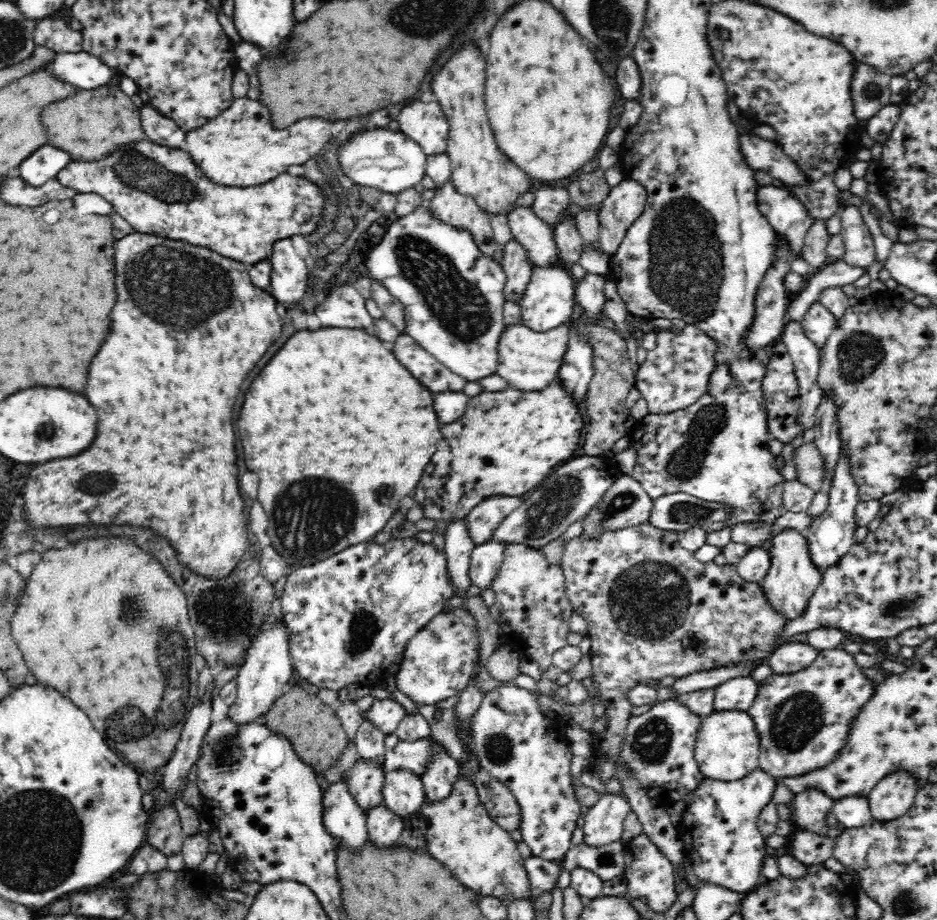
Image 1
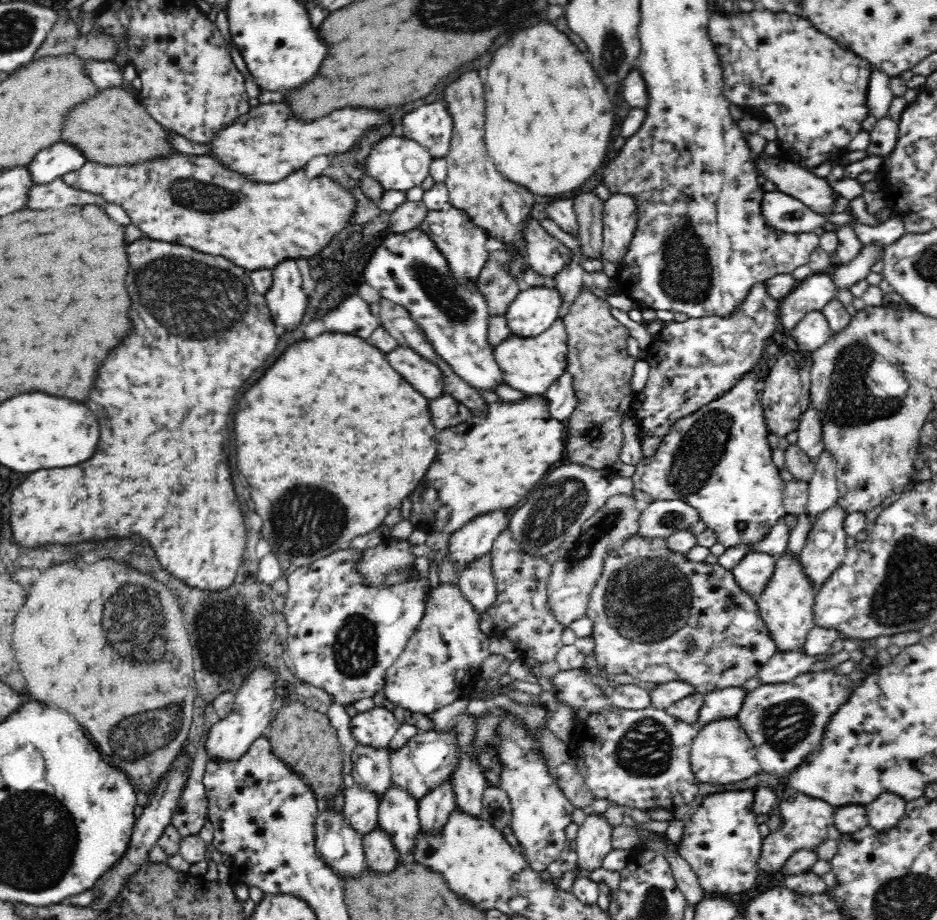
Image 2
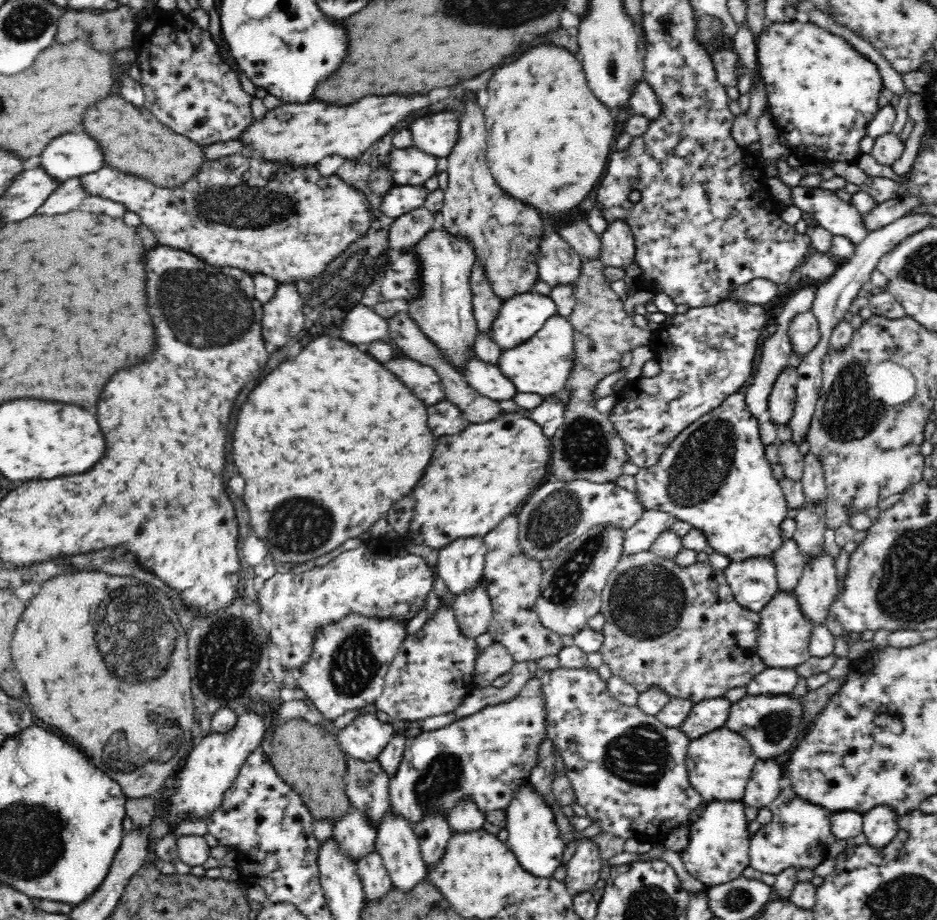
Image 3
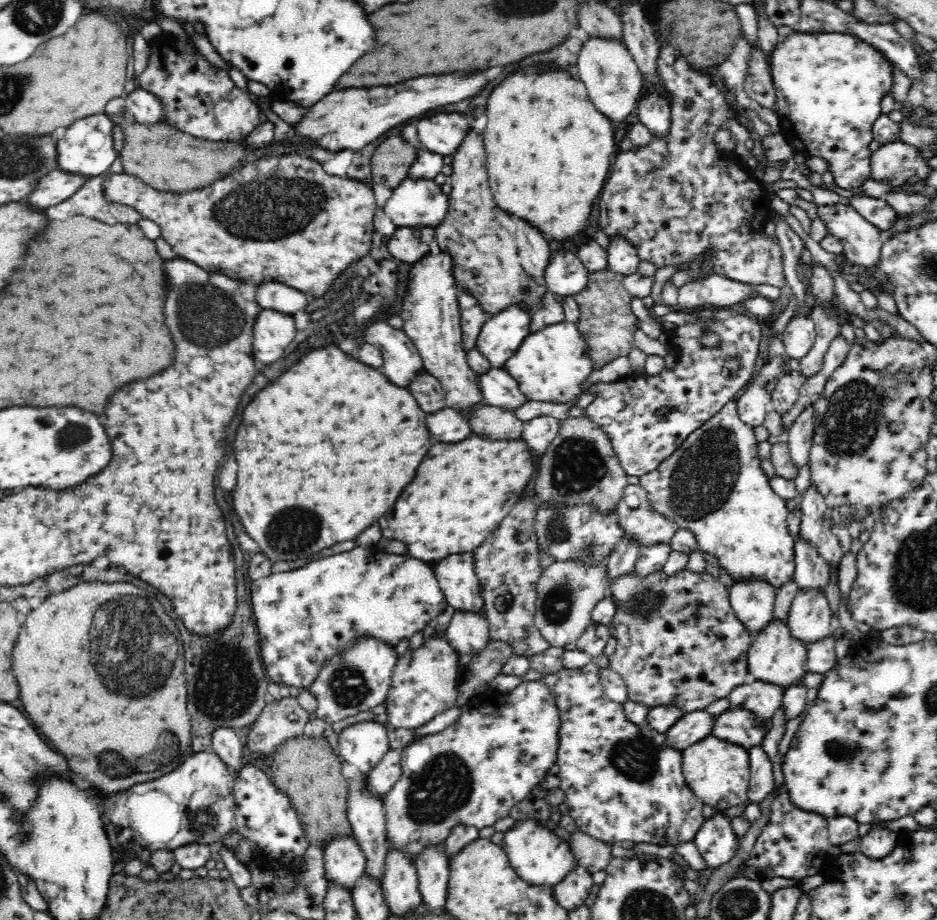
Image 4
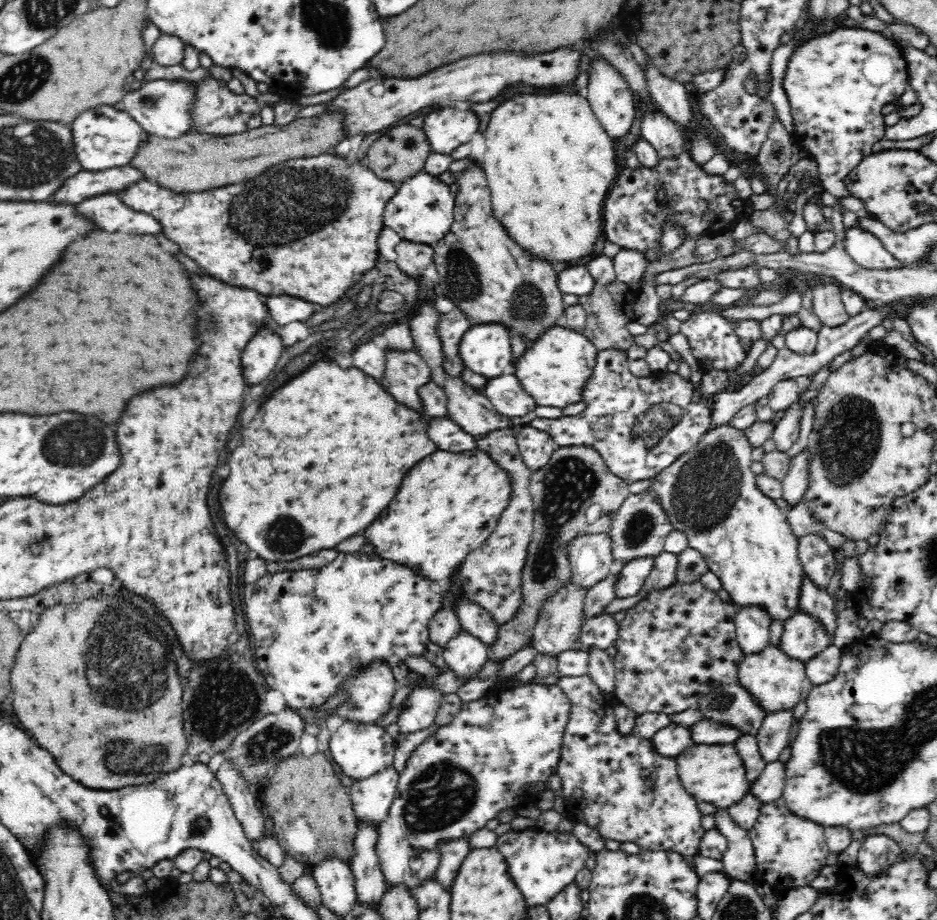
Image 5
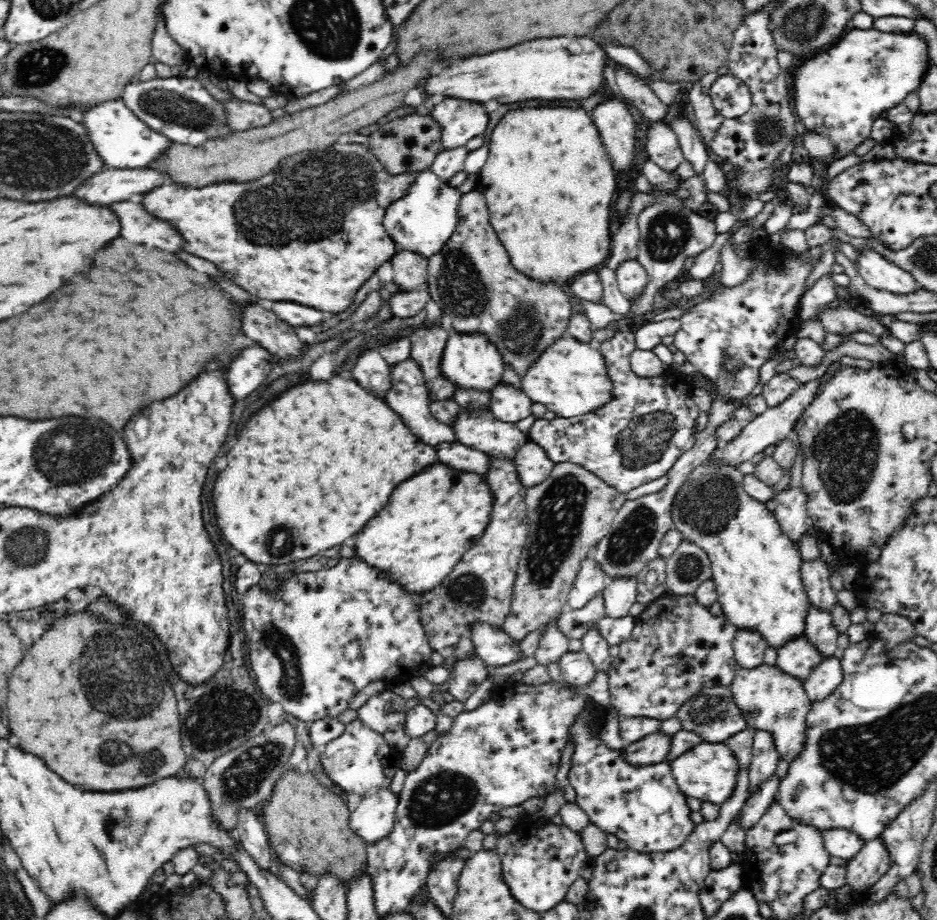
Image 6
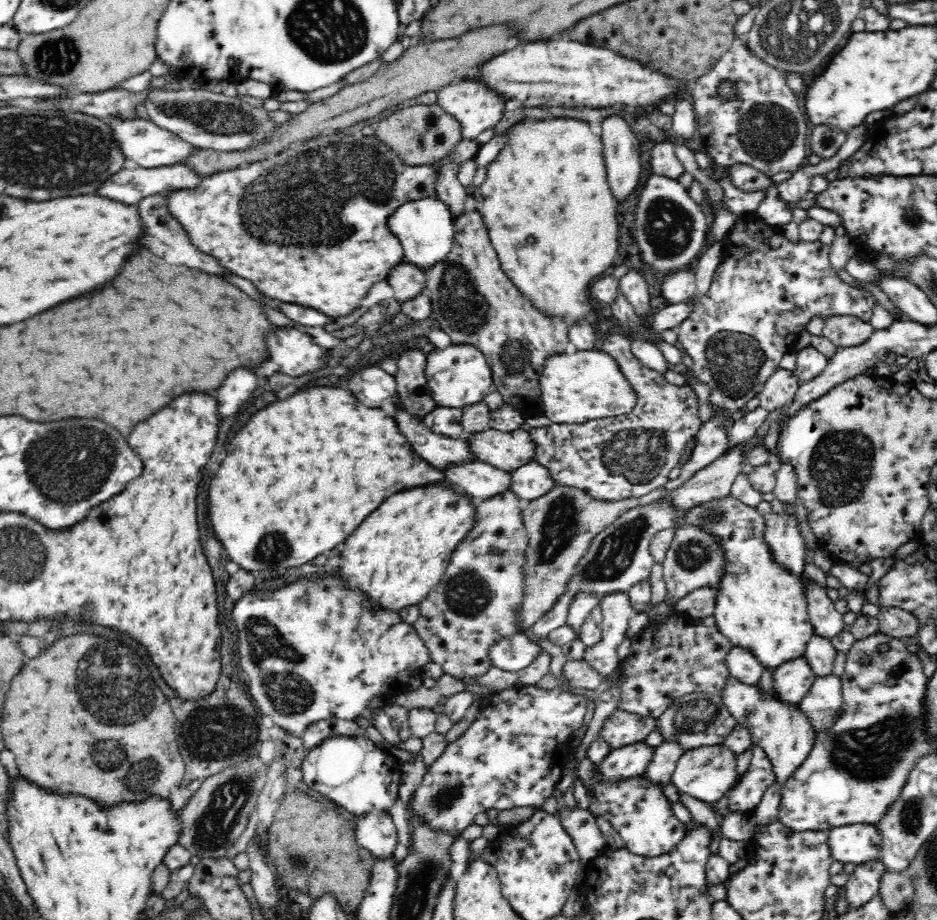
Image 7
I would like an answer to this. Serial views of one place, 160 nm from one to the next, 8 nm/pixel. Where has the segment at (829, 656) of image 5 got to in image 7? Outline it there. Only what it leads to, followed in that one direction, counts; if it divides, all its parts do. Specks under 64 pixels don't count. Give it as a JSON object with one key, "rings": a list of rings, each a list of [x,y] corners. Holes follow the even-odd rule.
{"rings":[[[838,676],[815,677],[799,709],[817,734],[826,734],[838,720],[842,708],[842,682]]]}

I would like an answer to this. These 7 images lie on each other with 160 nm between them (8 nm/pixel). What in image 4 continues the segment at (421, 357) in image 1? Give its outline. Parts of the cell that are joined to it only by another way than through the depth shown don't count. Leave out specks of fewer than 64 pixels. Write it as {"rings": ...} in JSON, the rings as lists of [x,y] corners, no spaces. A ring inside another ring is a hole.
{"rings":[[[426,370],[414,377],[408,389],[424,412],[438,412],[446,407],[444,389],[440,381]]]}

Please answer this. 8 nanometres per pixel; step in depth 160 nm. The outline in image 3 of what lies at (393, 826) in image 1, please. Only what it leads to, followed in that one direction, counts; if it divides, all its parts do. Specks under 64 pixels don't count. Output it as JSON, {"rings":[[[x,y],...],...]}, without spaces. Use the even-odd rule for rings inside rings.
{"rings":[[[376,851],[356,863],[356,875],[362,883],[365,903],[379,903],[392,890],[390,875]]]}

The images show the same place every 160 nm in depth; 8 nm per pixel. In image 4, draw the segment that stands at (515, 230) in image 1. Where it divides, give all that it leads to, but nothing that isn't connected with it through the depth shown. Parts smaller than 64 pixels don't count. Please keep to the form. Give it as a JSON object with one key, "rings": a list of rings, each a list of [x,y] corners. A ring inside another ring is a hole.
{"rings":[[[561,251],[551,256],[545,279],[547,288],[554,294],[574,296],[586,286],[589,272],[576,255]]]}

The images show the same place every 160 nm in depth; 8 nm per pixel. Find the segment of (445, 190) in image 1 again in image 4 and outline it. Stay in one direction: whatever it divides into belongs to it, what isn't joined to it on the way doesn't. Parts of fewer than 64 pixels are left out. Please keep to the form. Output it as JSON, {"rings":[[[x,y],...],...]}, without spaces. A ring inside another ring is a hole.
{"rings":[[[446,252],[437,256],[430,254],[421,261],[411,265],[407,293],[403,299],[402,313],[403,331],[415,344],[423,360],[423,368],[440,381],[444,389],[446,407],[452,408],[462,417],[469,420],[469,414],[478,406],[484,406],[483,396],[479,387],[479,376],[470,369],[466,362],[466,351],[462,349],[462,331],[460,331],[460,310],[456,298],[456,279],[452,275],[452,257]]]}

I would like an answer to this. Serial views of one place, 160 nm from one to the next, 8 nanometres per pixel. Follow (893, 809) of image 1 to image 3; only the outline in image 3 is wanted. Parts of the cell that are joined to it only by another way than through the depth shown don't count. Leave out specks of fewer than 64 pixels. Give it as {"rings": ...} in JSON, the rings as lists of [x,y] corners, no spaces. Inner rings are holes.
{"rings":[[[876,806],[863,816],[862,832],[868,845],[874,848],[884,848],[894,840],[900,824],[896,811],[886,806]]]}

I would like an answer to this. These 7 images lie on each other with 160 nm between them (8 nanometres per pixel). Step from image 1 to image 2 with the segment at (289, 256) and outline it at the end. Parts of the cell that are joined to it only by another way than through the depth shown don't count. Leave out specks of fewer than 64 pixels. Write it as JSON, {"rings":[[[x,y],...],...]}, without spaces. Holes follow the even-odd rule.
{"rings":[[[294,260],[277,264],[273,270],[273,283],[265,294],[267,308],[274,326],[294,330],[305,316],[308,297],[302,293],[302,274]]]}

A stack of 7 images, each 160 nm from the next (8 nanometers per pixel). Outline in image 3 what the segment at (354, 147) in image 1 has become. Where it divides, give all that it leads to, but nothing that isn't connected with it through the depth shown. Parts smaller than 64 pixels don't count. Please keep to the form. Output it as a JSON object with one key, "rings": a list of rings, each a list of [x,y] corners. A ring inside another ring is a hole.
{"rings":[[[412,146],[394,149],[387,158],[387,167],[395,186],[419,186],[437,176],[437,160],[437,157]]]}

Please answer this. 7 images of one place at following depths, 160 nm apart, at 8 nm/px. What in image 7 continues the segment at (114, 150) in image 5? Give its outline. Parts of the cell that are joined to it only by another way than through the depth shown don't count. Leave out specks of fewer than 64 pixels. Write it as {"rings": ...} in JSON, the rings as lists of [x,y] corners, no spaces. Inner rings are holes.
{"rings":[[[141,118],[129,121],[124,119],[112,121],[111,127],[113,137],[121,146],[124,156],[138,167],[166,166],[176,164],[176,162],[186,162],[190,154],[194,154],[196,151],[202,149],[192,146],[189,142],[182,140],[177,134],[160,128],[153,121],[146,121]]]}

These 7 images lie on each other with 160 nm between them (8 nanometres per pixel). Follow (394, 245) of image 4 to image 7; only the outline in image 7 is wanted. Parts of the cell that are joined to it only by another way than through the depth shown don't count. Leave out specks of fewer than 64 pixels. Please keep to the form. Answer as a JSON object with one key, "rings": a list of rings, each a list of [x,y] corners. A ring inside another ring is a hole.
{"rings":[[[406,262],[396,266],[388,276],[388,284],[392,286],[394,298],[402,304],[416,298],[426,282],[425,272],[416,265]]]}

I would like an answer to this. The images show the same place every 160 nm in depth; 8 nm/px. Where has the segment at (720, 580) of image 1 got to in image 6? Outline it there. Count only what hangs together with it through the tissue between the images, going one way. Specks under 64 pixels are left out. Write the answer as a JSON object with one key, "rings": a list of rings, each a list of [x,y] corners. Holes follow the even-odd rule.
{"rings":[[[694,595],[658,596],[635,617],[631,637],[619,644],[620,654],[611,660],[611,668],[606,672],[611,695],[610,706],[619,715],[631,718],[654,718],[662,722],[671,719],[682,704],[700,690],[729,688],[739,670],[733,649],[736,631],[736,627],[726,621],[724,614],[713,616],[708,607],[696,603]]]}

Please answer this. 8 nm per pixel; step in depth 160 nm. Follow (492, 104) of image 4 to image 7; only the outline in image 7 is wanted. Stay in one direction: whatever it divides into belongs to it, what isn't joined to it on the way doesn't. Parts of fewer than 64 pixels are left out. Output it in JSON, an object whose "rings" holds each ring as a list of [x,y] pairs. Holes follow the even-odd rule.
{"rings":[[[552,118],[550,119],[541,119],[541,120],[529,120],[523,119],[518,121],[513,126],[511,126],[507,130],[507,141],[504,145],[504,148],[500,151],[500,154],[489,164],[487,165],[488,175],[484,180],[483,184],[480,184],[478,188],[476,188],[472,194],[474,198],[474,202],[476,203],[475,210],[478,213],[484,216],[483,220],[486,222],[486,226],[488,226],[488,232],[490,232],[490,240],[492,240],[492,246],[496,248],[496,254],[498,254],[498,258],[500,258],[500,266],[502,266],[502,270],[504,270],[504,274],[508,276],[512,283],[518,286],[518,291],[520,294],[524,295],[531,304],[534,304],[534,307],[537,310],[542,310],[542,314],[548,315],[548,317],[560,317],[560,319],[564,320],[564,322],[568,324],[574,324],[578,321],[582,321],[586,319],[588,313],[592,312],[592,306],[590,302],[591,292],[589,292],[588,288],[590,288],[591,284],[598,280],[598,276],[602,277],[608,274],[608,271],[611,267],[613,267],[612,262],[614,262],[614,256],[616,256],[616,252],[618,252],[618,228],[620,228],[620,224],[618,224],[618,210],[616,210],[616,206],[618,206],[618,202],[616,202],[616,198],[612,196],[612,192],[610,192],[610,188],[608,188],[608,180],[606,180],[606,167],[605,164],[605,156],[603,155],[603,142],[601,138],[596,136],[594,132],[590,129],[590,125],[588,123],[572,119],[572,118]]]}

